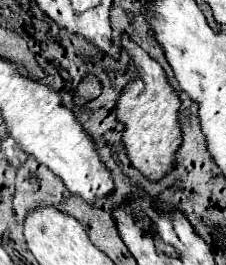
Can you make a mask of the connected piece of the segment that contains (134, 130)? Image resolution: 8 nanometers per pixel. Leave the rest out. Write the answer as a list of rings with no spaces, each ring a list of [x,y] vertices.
[[[126,35],[122,37],[122,47],[128,49],[138,71],[136,81],[130,81],[120,93],[116,107],[118,121],[124,123],[122,145],[134,169],[138,169],[150,181],[160,181],[176,169],[176,153],[182,145],[182,129],[178,121],[180,99],[168,83],[164,69],[148,53],[144,53],[144,49],[132,43]]]

